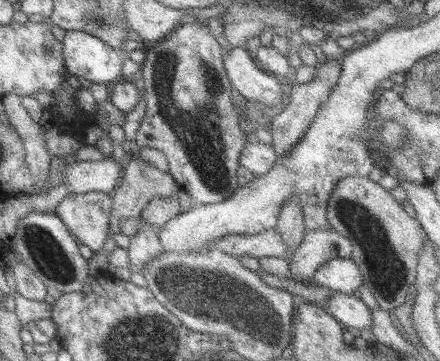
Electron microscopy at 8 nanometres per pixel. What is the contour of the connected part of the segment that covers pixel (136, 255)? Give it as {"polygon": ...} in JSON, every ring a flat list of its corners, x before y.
{"polygon":[[141,218,141,226,139,227,141,228,139,233,130,236,127,252,130,257,130,271,144,274,142,268,165,251,159,241,156,228,150,226,143,218]]}

